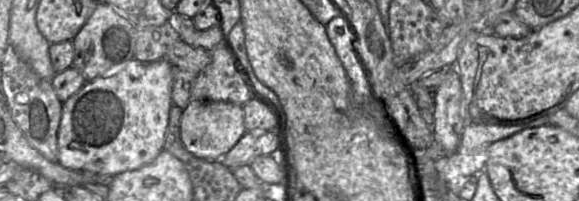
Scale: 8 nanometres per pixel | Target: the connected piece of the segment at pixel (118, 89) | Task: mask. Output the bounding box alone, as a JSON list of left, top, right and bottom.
[57,58,173,176]

